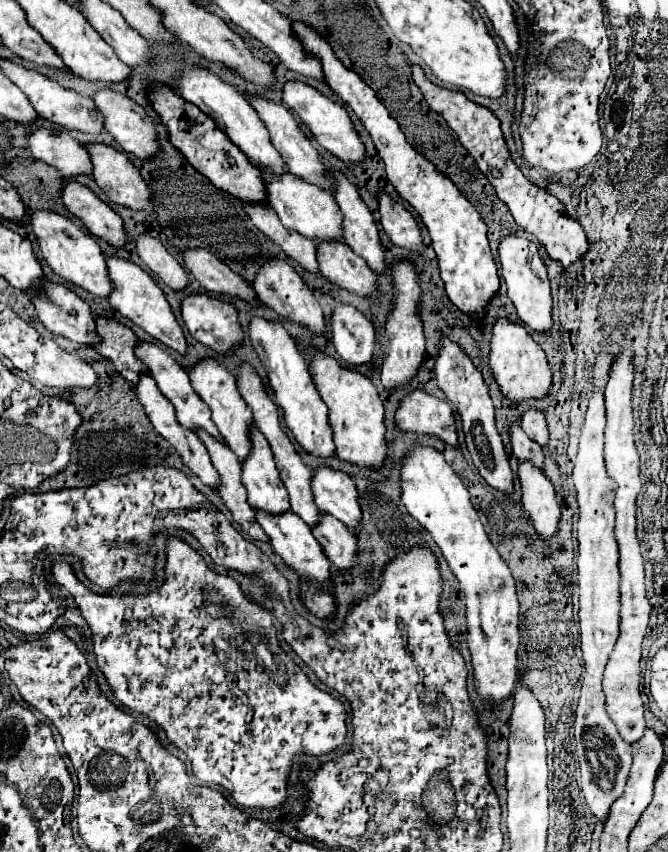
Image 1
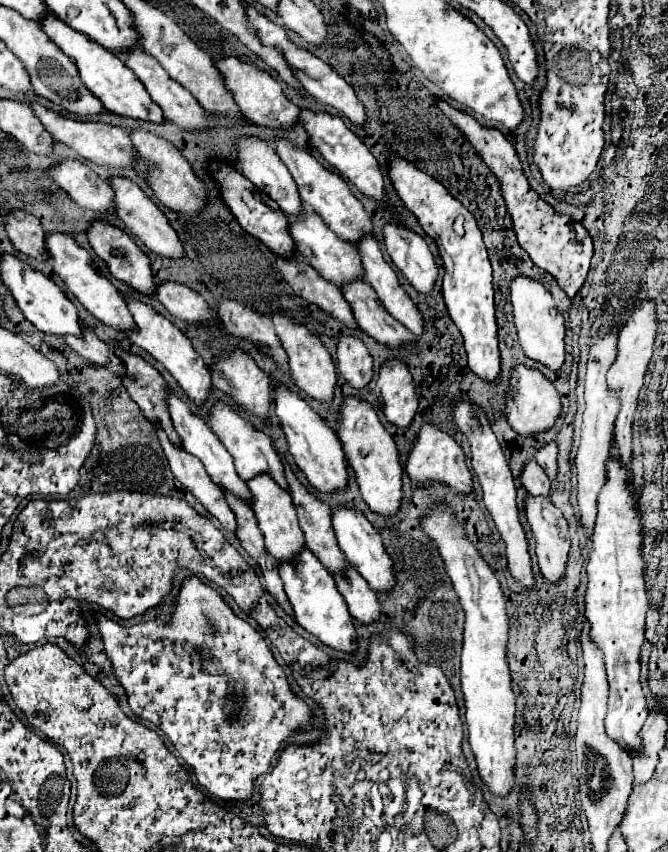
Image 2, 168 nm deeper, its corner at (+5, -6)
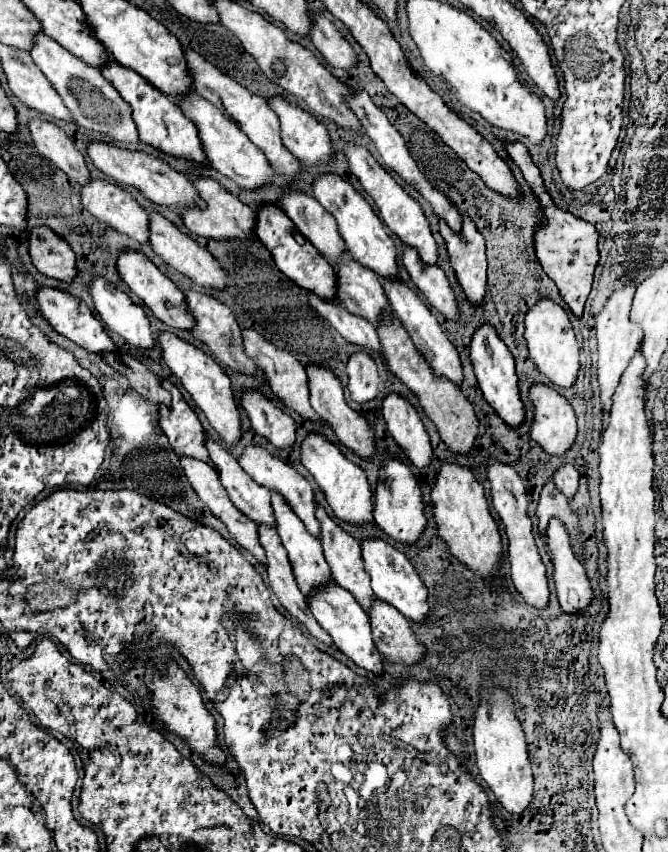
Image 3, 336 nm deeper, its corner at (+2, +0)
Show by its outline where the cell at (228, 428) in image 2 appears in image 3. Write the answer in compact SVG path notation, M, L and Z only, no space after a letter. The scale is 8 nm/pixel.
M249 443L243 453L239 455L239 465L243 467L243 471L253 477L259 485L267 487L267 489L275 489L277 493L281 493L285 497L285 501L291 505L291 509L297 513L297 517L305 523L305 527L311 531L311 535L319 537L319 523L313 515L315 511L315 499L313 499L313 489L311 489L311 483L297 473L295 467L291 467L289 463L273 457L265 447L259 447L255 443Z

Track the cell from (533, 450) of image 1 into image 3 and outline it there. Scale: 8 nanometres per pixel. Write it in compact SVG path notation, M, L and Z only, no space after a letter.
M547 481L541 489L541 495L539 495L539 505L537 505L537 517L539 517L539 531L543 535L547 523L551 517L559 517L563 523L567 523L567 531L571 535L571 545L573 545L573 551L575 555L579 557L581 555L581 547L583 543L577 541L577 517L575 513L569 509L569 503L567 503L567 497L557 491L557 487L553 487L553 481Z

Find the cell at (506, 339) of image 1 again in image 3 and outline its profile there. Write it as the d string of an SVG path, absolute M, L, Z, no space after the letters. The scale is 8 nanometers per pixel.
M545 383L531 385L529 401L533 405L533 421L529 429L531 439L547 453L565 453L577 435L575 413L569 401Z

